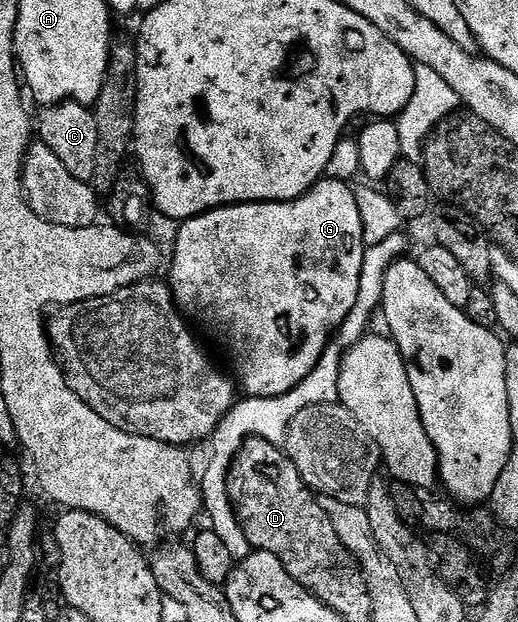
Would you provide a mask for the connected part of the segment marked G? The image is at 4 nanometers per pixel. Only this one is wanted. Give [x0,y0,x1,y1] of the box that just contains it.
[169,179,365,397]

